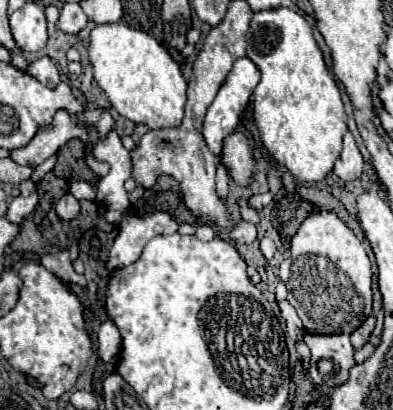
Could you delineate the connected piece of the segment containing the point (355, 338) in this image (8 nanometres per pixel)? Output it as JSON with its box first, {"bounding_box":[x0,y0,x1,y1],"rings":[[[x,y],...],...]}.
{"bounding_box":[351,316,375,348],"rings":[[[369,316],[369,318],[351,334],[351,344],[353,344],[355,348],[361,348],[361,346],[369,340],[369,334],[371,334],[373,328],[375,328],[375,316]]]}

